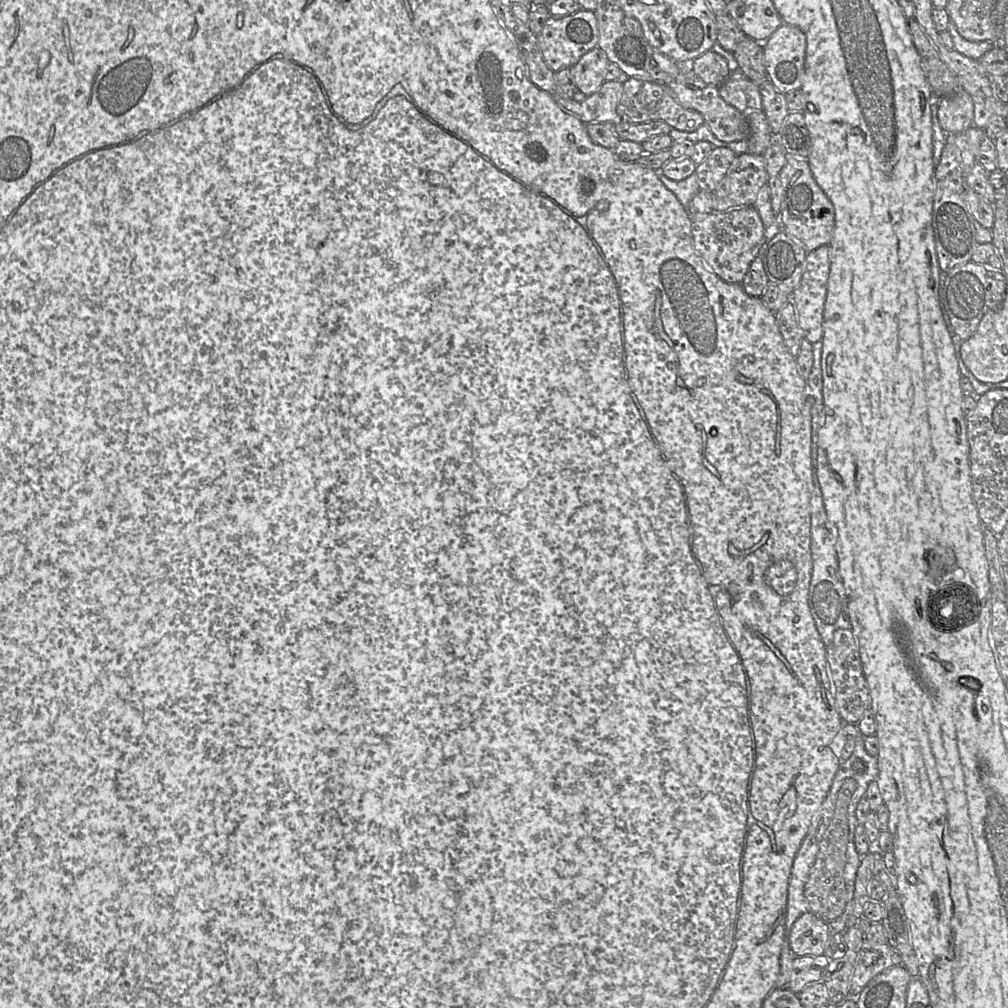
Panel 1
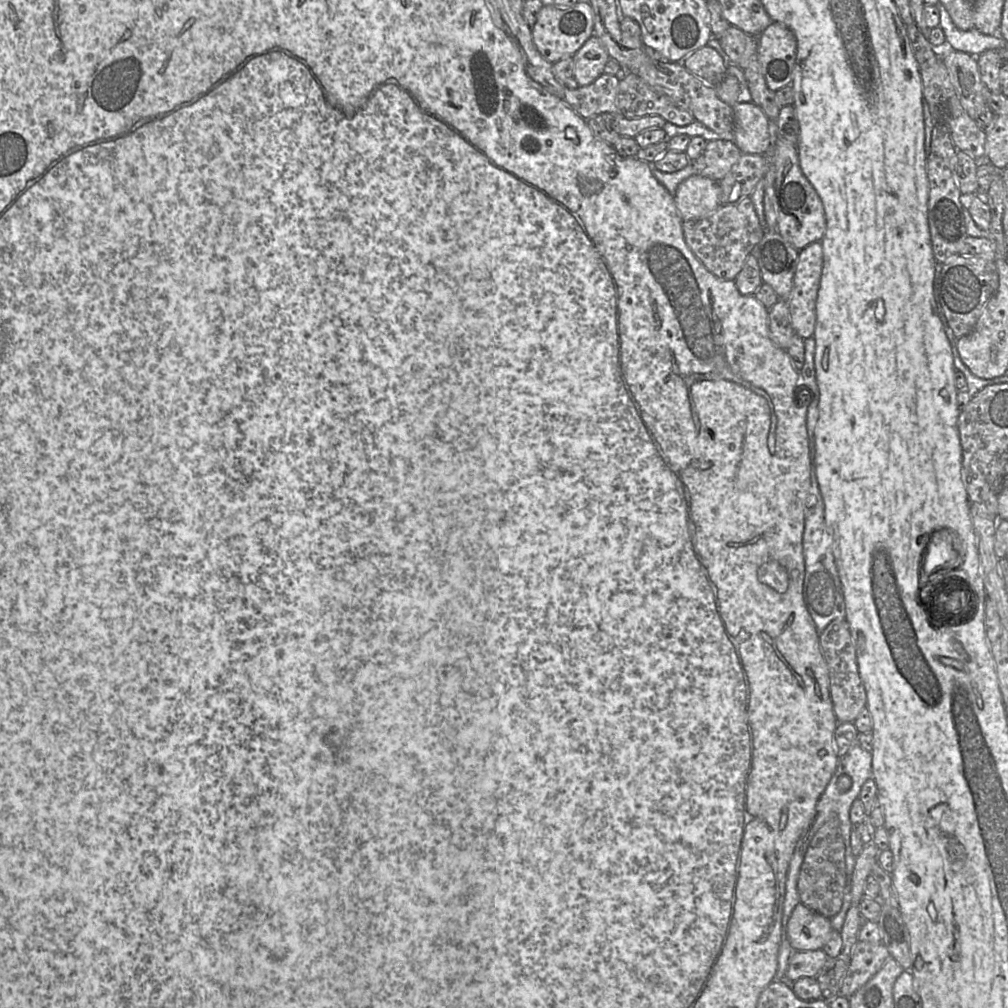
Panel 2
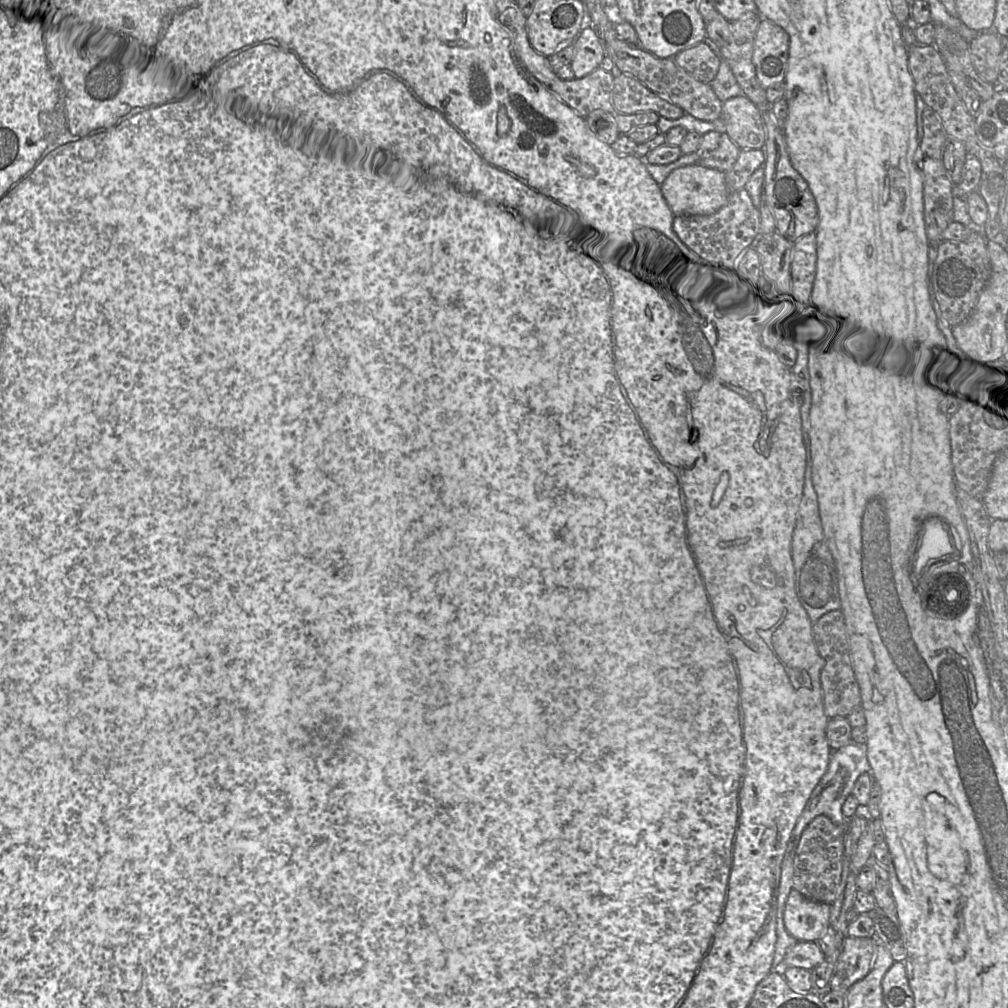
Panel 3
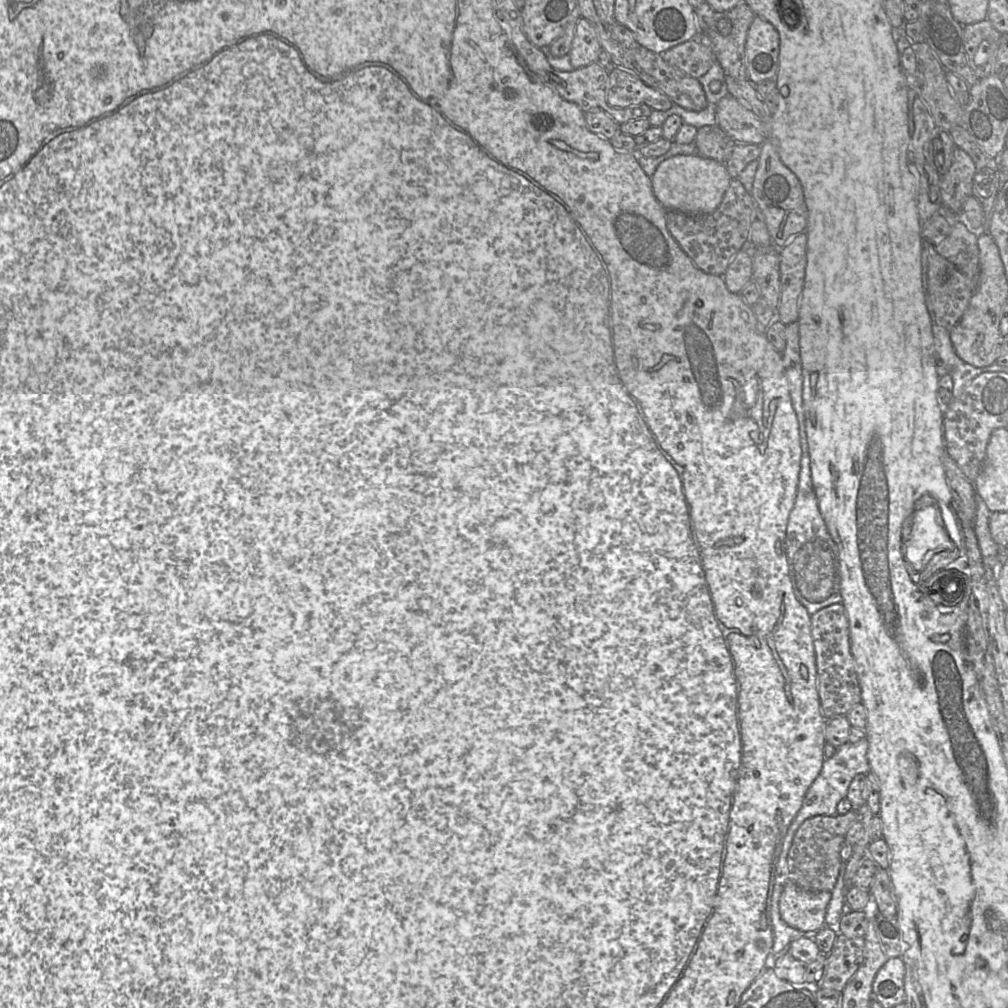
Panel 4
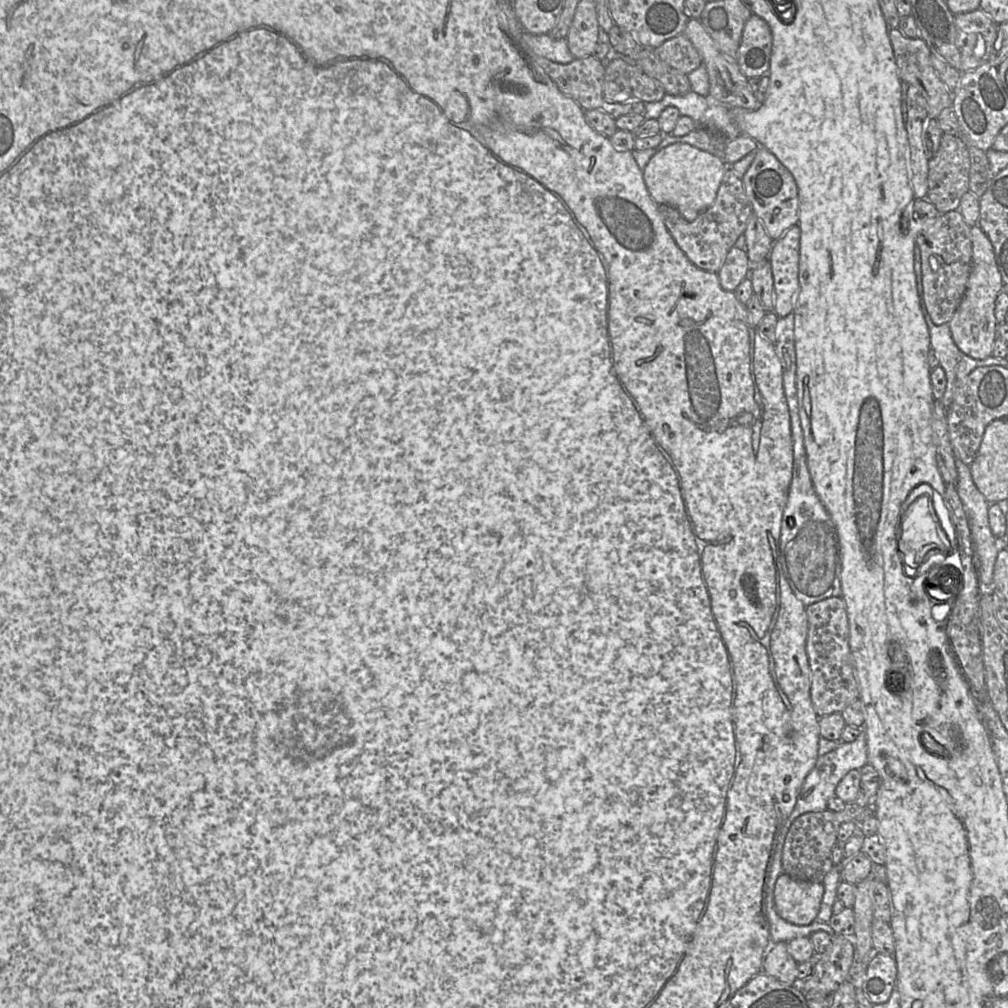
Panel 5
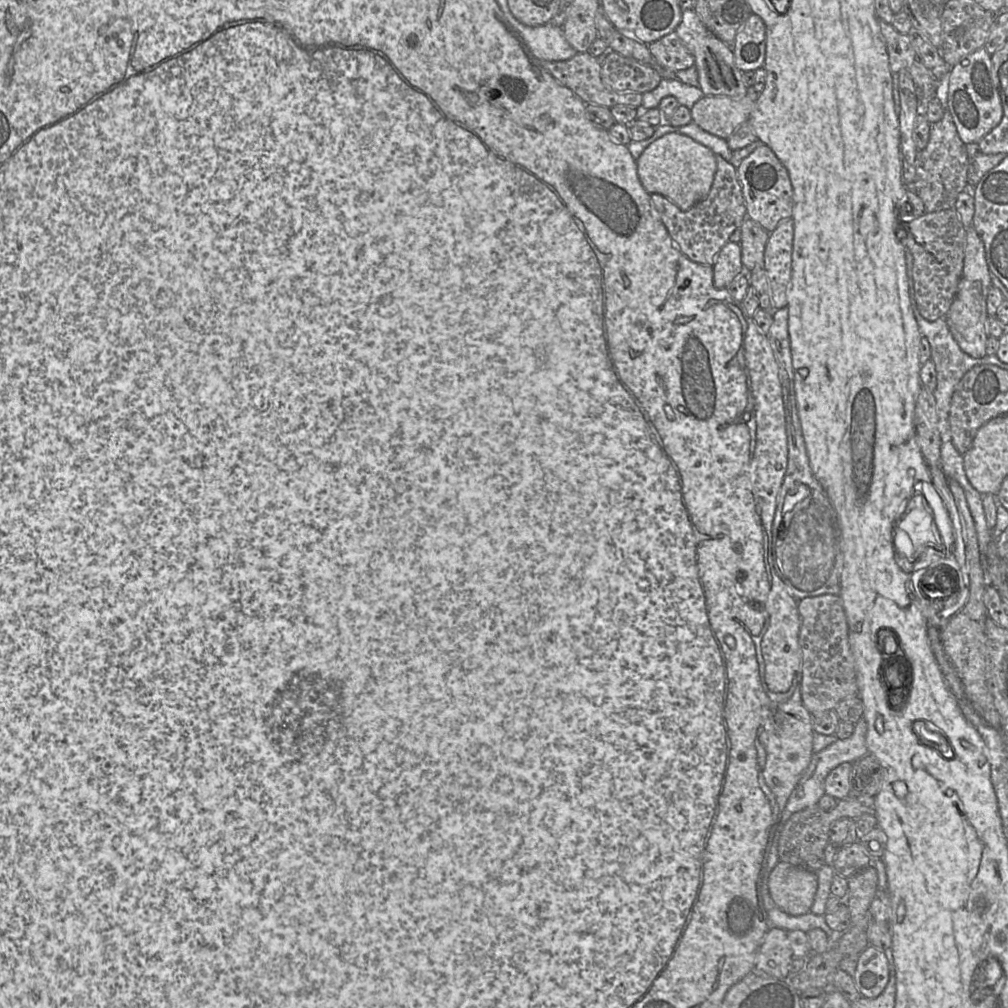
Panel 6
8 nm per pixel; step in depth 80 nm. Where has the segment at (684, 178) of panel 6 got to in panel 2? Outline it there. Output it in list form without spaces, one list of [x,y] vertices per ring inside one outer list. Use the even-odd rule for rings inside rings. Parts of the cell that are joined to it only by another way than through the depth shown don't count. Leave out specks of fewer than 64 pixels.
[[[690,176],[674,193],[675,206],[682,221],[699,220],[720,207],[720,182],[703,176]]]

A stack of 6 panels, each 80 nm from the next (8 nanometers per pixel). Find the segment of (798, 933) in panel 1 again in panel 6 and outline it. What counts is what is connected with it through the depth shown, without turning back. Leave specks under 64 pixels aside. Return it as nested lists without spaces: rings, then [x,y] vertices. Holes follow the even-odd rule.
[[[779,861],[767,884],[773,902],[783,912],[792,916],[810,912],[818,886],[815,872]]]

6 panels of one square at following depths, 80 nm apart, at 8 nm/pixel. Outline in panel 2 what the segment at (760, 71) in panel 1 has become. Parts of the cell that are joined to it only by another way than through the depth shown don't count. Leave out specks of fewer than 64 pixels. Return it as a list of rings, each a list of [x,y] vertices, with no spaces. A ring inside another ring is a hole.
[[[731,25],[718,39],[733,64],[746,68],[750,58],[758,52],[758,40]]]

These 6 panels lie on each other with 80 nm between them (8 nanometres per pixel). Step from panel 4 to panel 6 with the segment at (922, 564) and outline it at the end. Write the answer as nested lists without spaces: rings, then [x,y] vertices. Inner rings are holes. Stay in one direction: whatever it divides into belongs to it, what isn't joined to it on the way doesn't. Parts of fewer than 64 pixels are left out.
[[[917,494],[898,521],[897,546],[903,558],[914,562],[929,546],[939,546],[936,511],[931,509],[924,494]]]

